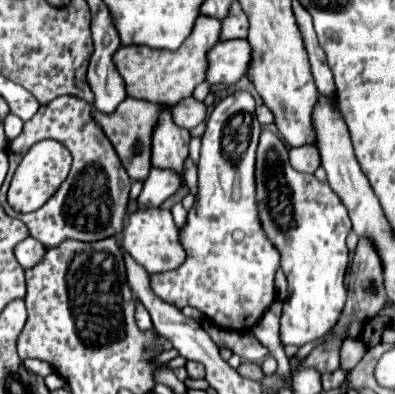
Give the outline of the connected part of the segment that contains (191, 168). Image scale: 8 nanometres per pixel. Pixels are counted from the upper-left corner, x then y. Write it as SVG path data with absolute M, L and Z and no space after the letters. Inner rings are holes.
M190 157L186 159L184 164L184 181L188 186L190 193L195 196L198 191L197 166L194 164Z

